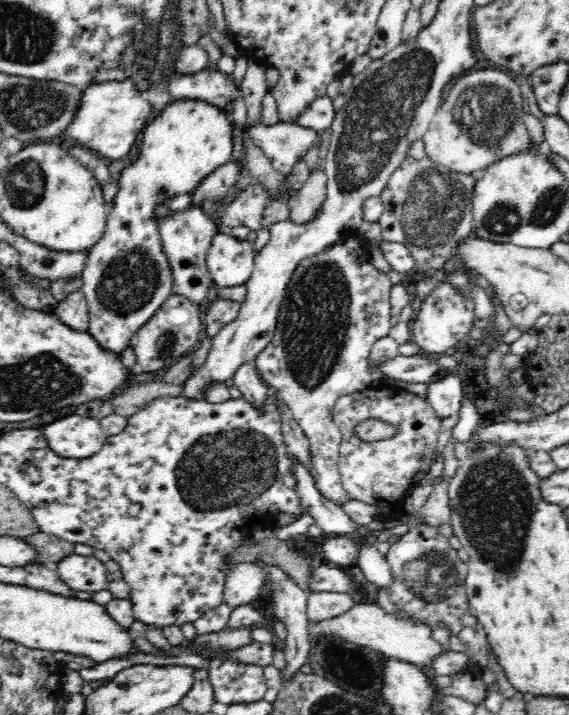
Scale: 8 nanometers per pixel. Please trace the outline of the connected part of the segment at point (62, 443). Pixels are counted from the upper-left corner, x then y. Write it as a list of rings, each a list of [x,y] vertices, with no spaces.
[[[75,413],[48,424],[44,436],[49,448],[59,456],[78,460],[98,453],[108,438],[98,418]]]

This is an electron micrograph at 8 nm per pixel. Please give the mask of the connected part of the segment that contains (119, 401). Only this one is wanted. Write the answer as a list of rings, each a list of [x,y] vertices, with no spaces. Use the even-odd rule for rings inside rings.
[[[164,381],[143,384],[134,384],[132,382],[109,401],[114,410],[113,414],[130,417],[139,412],[141,408],[144,408],[151,400],[160,396],[182,397],[182,389],[182,384],[174,385]]]

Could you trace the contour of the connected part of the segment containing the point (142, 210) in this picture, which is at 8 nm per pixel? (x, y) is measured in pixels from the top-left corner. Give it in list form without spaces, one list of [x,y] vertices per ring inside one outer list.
[[[172,100],[162,112],[146,125],[138,156],[125,165],[117,176],[118,190],[114,197],[102,238],[89,248],[81,272],[81,291],[89,306],[88,332],[106,351],[122,354],[134,334],[174,295],[173,276],[168,257],[163,251],[158,230],[159,218],[154,207],[178,194],[192,194],[198,184],[220,165],[232,161],[233,125],[227,114],[214,104],[201,100]]]

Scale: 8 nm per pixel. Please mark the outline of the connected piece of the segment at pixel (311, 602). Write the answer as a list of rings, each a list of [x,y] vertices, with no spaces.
[[[312,592],[307,598],[307,617],[310,621],[322,622],[346,611],[355,604],[354,595],[338,592]]]

